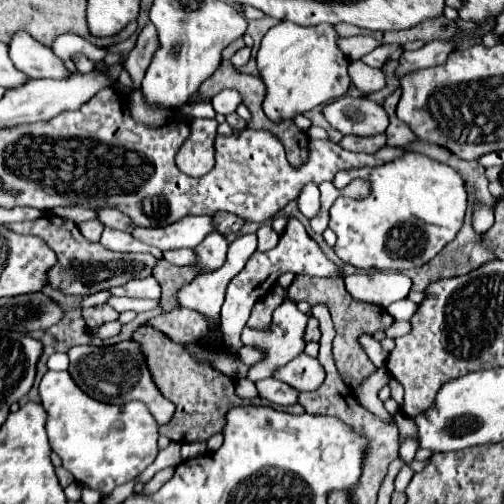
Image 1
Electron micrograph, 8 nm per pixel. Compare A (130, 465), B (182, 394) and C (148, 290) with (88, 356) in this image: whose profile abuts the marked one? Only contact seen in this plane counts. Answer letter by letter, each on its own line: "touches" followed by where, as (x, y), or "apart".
A: touches (103, 401)
B: touches (154, 383)
C: apart

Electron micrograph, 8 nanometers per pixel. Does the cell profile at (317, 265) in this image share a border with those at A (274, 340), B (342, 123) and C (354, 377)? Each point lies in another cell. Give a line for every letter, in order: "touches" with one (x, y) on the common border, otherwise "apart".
A: touches (241, 335)
B: apart
C: touches (319, 276)

